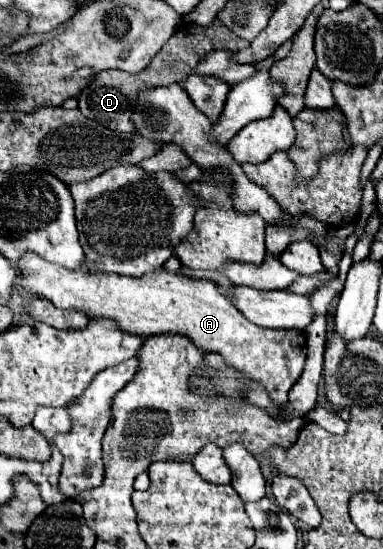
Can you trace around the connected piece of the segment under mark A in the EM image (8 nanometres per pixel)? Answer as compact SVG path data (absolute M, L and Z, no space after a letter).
M26 257L26 269L20 269L22 281L20 285L28 293L36 293L38 297L46 297L52 301L58 309L74 309L82 311L90 319L112 319L122 331L136 333L142 339L148 339L152 335L162 333L180 333L186 335L198 351L204 355L218 353L224 357L226 365L232 369L244 373L250 381L258 381L270 395L272 403L282 409L284 403L288 403L288 391L298 381L298 377L304 371L306 361L306 337L298 329L266 329L258 327L252 321L248 321L222 293L218 293L218 287L214 287L212 281L206 279L192 279L182 273L168 273L166 269L160 269L158 273L148 273L148 277L114 277L110 273L90 273L88 269L62 269L60 265L50 265L48 261L42 261L40 257Z

